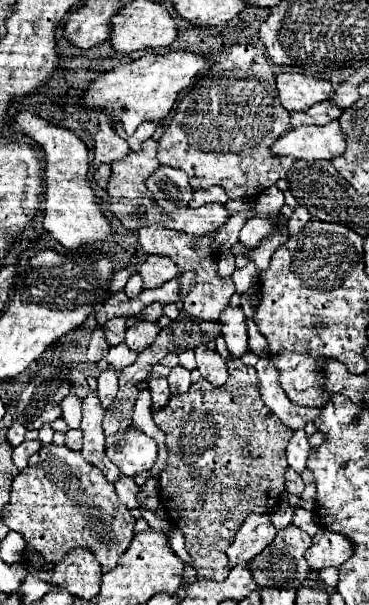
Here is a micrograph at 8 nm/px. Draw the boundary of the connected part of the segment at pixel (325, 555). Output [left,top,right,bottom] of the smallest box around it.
[305,527,353,571]

